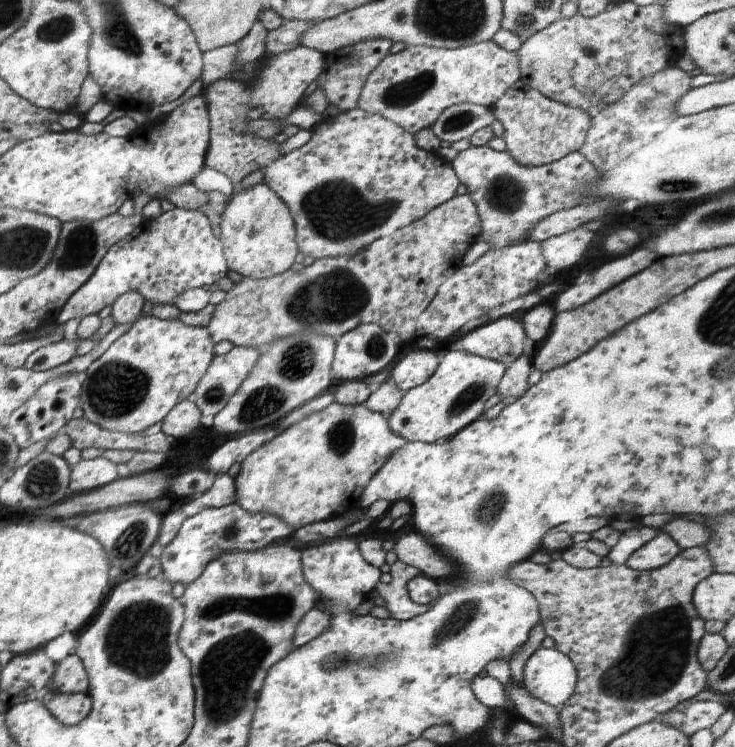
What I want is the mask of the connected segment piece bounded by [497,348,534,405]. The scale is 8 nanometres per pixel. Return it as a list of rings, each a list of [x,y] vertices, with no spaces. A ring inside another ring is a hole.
[[[528,348],[524,355],[510,364],[498,384],[497,394],[501,396],[505,405],[509,405],[526,394],[529,388],[528,378],[533,370],[530,348]]]

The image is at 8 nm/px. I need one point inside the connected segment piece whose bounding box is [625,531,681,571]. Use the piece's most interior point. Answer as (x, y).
(661, 550)

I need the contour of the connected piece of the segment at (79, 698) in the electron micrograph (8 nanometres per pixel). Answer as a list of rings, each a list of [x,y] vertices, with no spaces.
[[[50,682],[40,697],[50,714],[66,726],[76,726],[82,722],[92,710],[92,700],[86,693],[65,694],[54,692]]]

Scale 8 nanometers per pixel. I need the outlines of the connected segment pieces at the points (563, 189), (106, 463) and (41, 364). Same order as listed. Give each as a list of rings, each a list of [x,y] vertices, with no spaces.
[[[473,145],[458,152],[452,161],[454,173],[459,183],[466,185],[469,196],[475,200],[481,221],[481,241],[488,242],[491,249],[502,249],[526,240],[529,228],[536,225],[541,219],[550,214],[572,209],[581,204],[581,192],[588,186],[597,183],[600,174],[596,168],[584,159],[579,151],[564,156],[561,160],[548,165],[525,166],[516,163],[507,151],[499,152],[486,146],[474,147]]]
[[[106,458],[82,459],[71,466],[69,491],[72,494],[80,494],[94,490],[114,482],[119,476],[120,467]]]
[[[63,339],[58,343],[45,345],[30,354],[23,367],[32,371],[50,371],[58,366],[67,364],[76,356],[78,341],[79,339],[76,341]]]

